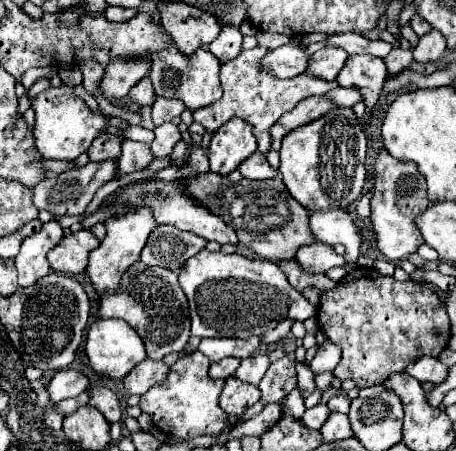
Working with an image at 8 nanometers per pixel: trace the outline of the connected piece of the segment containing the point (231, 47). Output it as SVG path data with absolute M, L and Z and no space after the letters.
M222 26L218 38L214 42L208 44L208 50L220 60L220 62L228 62L234 60L240 54L240 46L242 46L242 32L236 26Z

